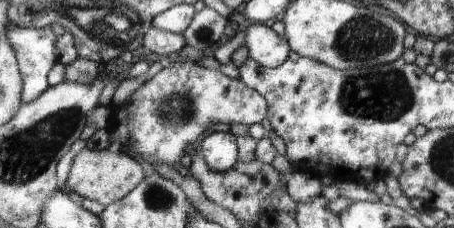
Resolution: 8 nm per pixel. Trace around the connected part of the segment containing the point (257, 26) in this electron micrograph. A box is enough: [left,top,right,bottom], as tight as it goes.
[245,23,291,67]

